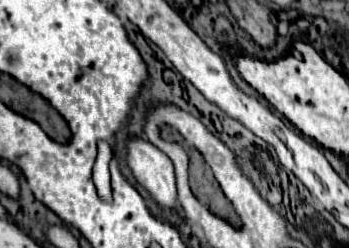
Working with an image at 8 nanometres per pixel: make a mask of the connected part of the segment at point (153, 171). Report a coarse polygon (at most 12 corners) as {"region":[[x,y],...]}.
{"region":[[131,139],[127,163],[161,207],[175,201],[171,159],[145,139]]}

